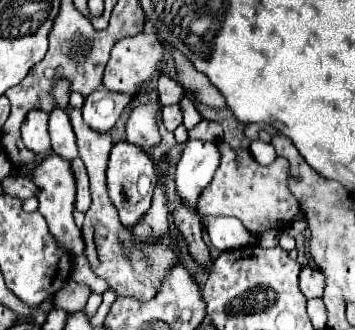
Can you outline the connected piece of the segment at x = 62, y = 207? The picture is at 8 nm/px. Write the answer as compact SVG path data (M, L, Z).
M54 153L44 157L42 161L38 161L36 169L32 171L32 181L38 185L38 201L40 201L40 213L44 215L50 233L54 235L54 239L58 241L58 245L62 245L64 249L68 249L74 257L80 257L84 253L84 241L82 241L82 231L76 227L72 211L74 211L74 199L76 199L76 181L74 175L70 171L70 161L56 157Z

